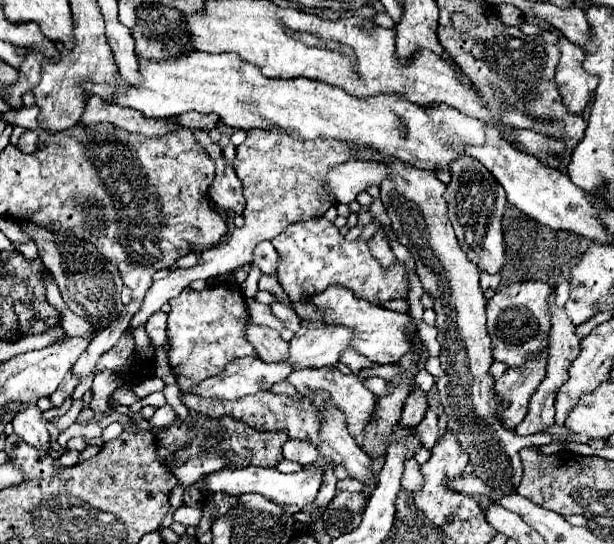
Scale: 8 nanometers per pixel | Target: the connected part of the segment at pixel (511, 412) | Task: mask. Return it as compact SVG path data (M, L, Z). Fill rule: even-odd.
M545 353L545 359L537 363L537 367L529 367L529 371L509 371L507 369L503 377L495 381L497 395L501 395L501 399L509 403L509 407L501 407L501 411L497 411L497 421L505 429L515 429L523 421L527 413L529 395L537 389L537 385L543 379L545 361L547 361L547 353Z

